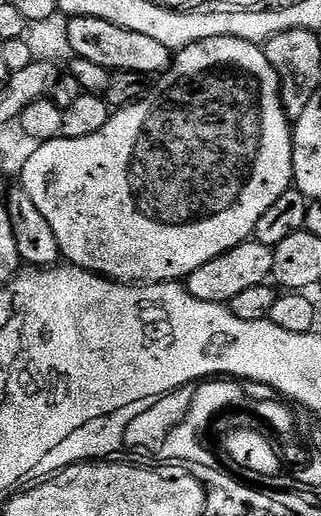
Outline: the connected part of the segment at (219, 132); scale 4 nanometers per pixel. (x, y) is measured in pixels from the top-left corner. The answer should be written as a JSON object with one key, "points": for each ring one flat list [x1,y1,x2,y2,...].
{"points":[[220,36,189,44,172,57,169,67,160,73,152,84,153,89,150,92,148,89,126,108,116,109,103,126,103,130,78,140,58,138,38,143,34,147,37,149,26,158,25,165,21,168,19,184,20,191,25,192,27,198,31,198,31,202,35,202,35,210,43,214,62,257,72,267,81,268,84,272,93,272,96,276,105,277,106,280,116,280,134,286,184,281,192,272,199,270,199,266,245,243,252,237,259,218,263,218,263,214,267,214,272,204,283,198,283,194,290,191,293,184,291,121,285,115,285,108,281,104,281,90,275,70,270,67,264,51,254,41,240,40,234,36]]}

